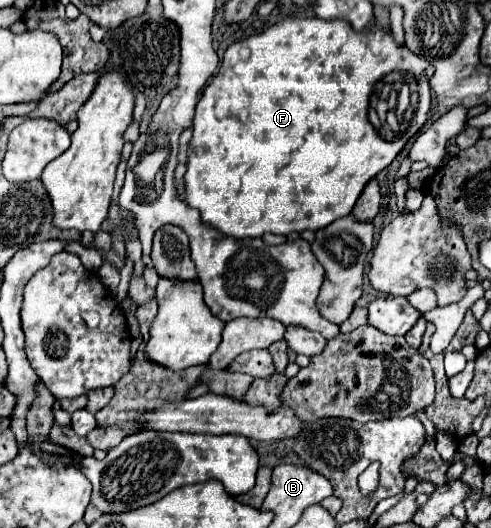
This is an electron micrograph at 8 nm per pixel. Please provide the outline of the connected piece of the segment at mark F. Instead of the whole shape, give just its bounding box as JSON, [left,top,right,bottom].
[186,17,432,239]

